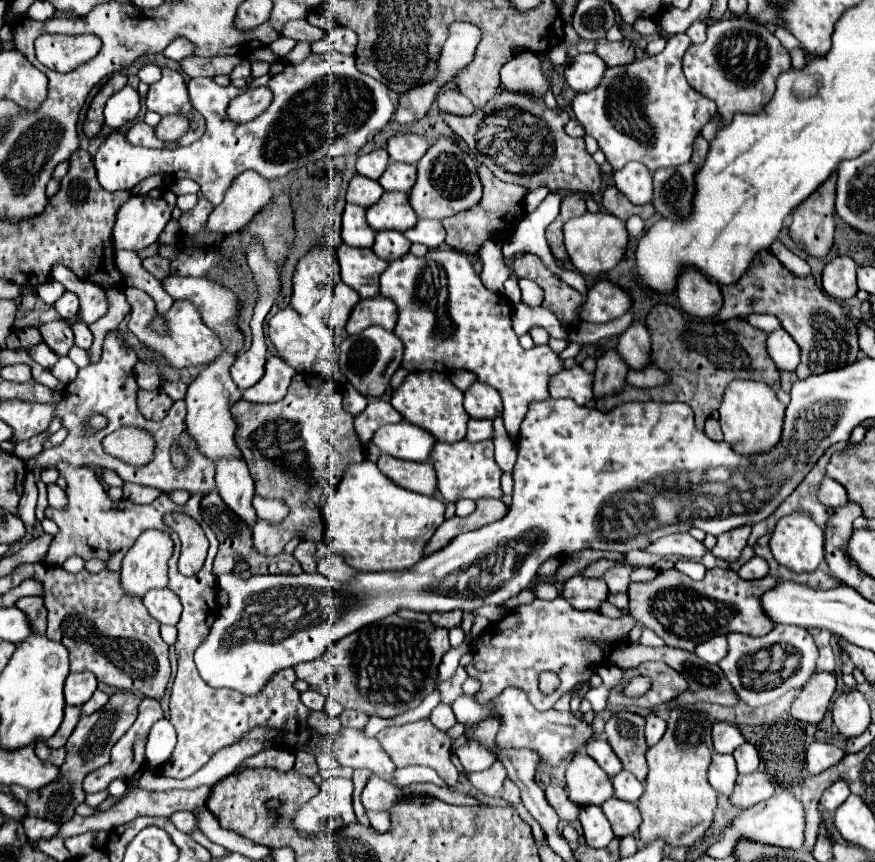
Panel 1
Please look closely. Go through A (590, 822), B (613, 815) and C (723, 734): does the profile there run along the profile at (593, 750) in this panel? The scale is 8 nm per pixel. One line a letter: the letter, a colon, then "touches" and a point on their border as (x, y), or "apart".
A: apart
B: apart
C: apart

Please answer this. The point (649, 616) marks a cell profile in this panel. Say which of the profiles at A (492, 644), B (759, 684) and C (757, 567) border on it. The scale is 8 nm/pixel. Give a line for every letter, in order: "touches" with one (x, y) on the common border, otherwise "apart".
A: touches (632, 617)
B: touches (751, 635)
C: touches (751, 579)

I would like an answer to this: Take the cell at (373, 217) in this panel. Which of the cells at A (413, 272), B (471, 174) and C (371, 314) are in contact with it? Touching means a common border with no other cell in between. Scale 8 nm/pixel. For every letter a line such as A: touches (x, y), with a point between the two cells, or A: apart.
A: apart
B: touches (412, 207)
C: apart

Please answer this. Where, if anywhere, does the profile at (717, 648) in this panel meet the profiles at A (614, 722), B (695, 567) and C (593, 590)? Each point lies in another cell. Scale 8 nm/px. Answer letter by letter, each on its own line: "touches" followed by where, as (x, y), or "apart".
A: apart
B: apart
C: apart

